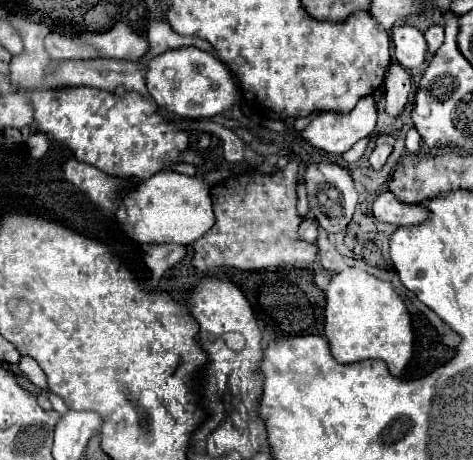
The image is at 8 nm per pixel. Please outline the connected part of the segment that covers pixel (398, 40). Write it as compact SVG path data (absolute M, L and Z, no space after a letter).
M394 25L392 27L392 43L396 61L406 69L416 69L426 61L426 39L424 35L410 25Z

